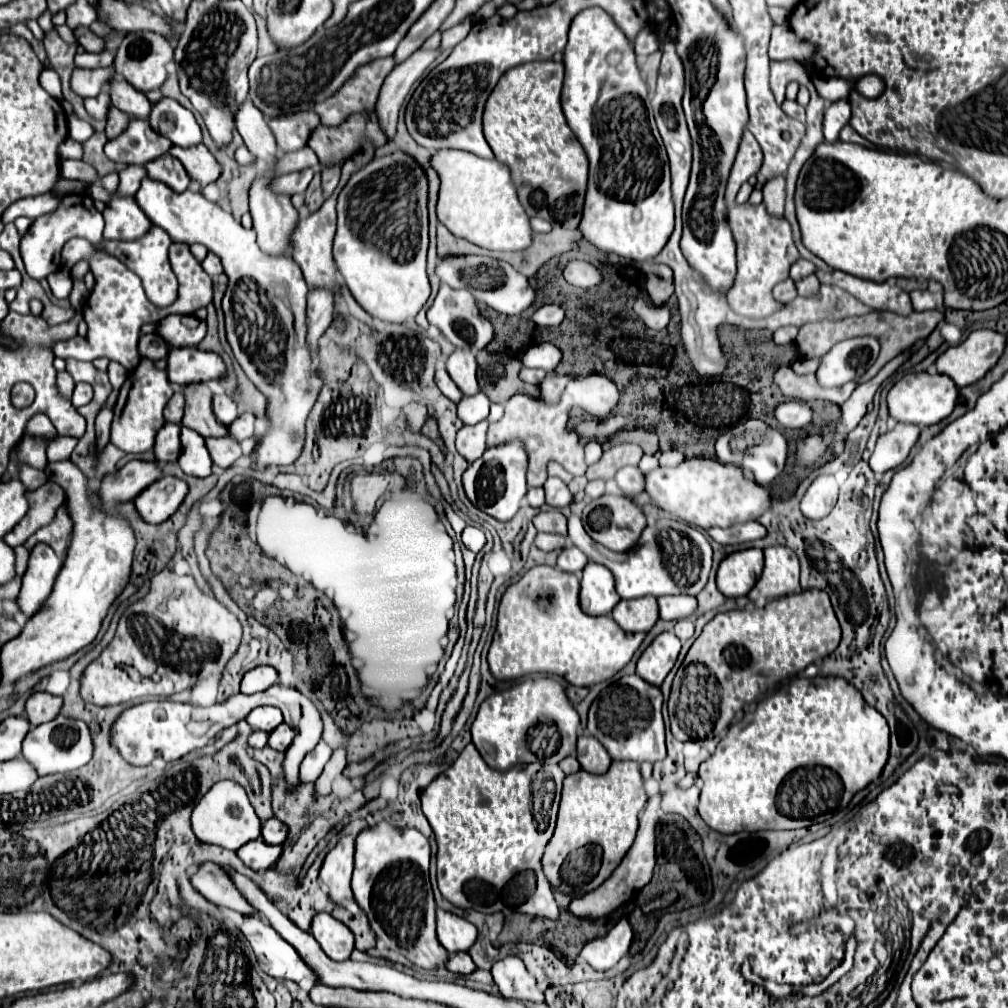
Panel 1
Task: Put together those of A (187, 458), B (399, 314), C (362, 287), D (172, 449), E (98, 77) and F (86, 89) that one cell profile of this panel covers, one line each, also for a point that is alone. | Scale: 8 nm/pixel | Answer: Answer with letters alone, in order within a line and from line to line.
A
B C
D
E F

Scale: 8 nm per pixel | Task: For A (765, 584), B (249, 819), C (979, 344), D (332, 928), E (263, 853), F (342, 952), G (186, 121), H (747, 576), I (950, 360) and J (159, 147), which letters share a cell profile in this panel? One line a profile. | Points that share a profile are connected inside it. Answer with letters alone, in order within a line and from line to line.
A
B
C I
D F
E
G
H
J

